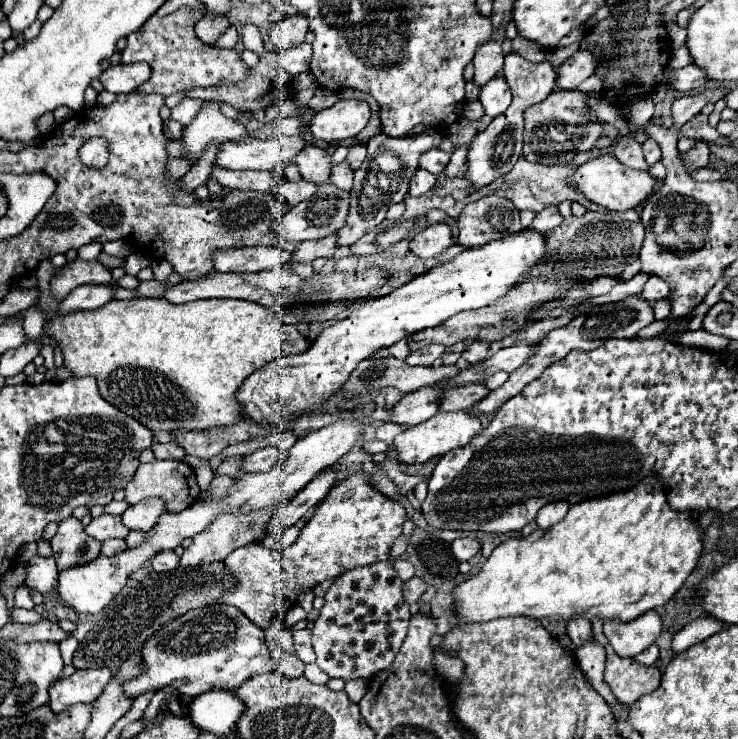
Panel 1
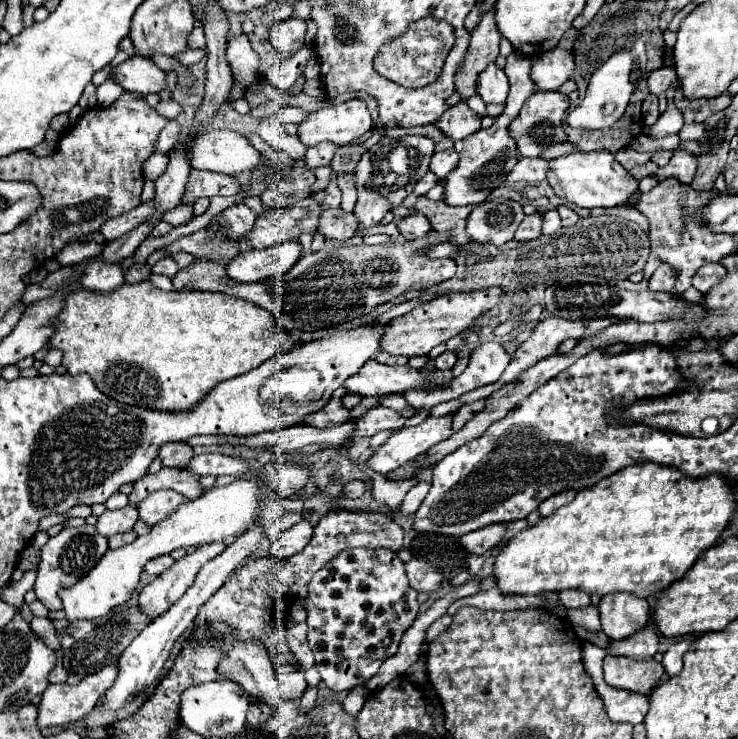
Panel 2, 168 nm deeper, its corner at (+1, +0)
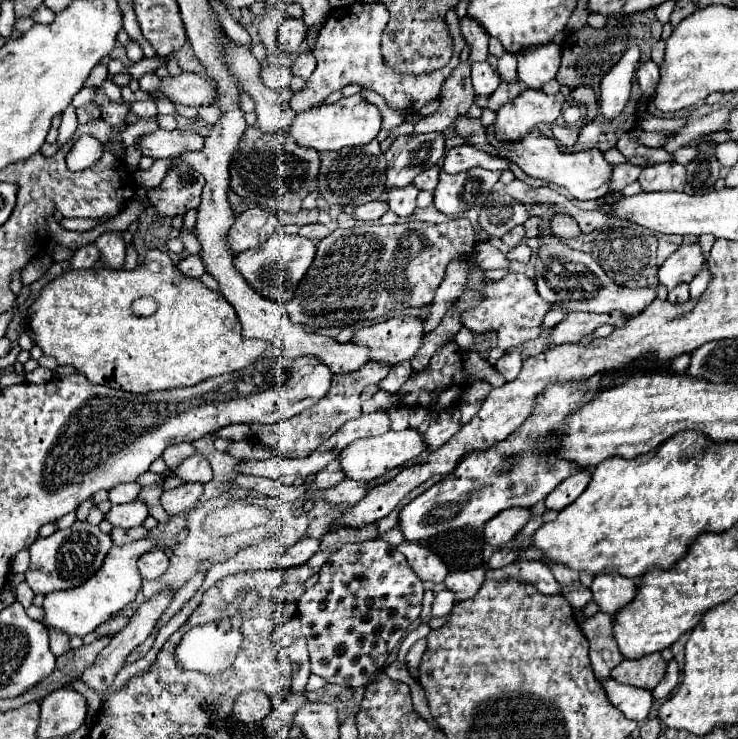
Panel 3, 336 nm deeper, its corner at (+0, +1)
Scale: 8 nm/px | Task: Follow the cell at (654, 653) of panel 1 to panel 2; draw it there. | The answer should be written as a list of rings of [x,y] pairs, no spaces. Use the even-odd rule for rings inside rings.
[[[650,622],[642,632],[636,632],[634,636],[630,636],[630,640],[614,642],[610,652],[632,660],[650,660],[658,652],[658,632]]]

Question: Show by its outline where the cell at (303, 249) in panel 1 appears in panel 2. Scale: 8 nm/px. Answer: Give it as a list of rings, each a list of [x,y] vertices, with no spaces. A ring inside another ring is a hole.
[[[342,208],[324,210],[318,234],[322,234],[326,240],[344,244],[356,234],[356,218],[350,212],[344,212]]]

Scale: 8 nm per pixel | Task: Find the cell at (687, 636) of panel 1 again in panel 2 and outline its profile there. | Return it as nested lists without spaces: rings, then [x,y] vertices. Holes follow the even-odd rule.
[[[690,636],[690,638],[684,638],[682,642],[676,642],[676,644],[670,646],[670,650],[664,654],[664,660],[662,660],[668,676],[676,676],[676,674],[682,670],[682,658],[684,658],[684,654],[688,652],[690,644],[696,642],[698,638],[700,638],[700,636]]]

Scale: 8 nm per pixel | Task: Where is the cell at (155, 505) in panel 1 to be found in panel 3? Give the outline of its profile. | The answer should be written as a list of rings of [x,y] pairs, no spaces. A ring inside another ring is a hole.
[[[189,483],[189,485],[181,485],[177,489],[165,491],[161,495],[161,503],[169,515],[179,515],[179,513],[193,509],[201,495],[203,495],[203,485],[201,483]]]

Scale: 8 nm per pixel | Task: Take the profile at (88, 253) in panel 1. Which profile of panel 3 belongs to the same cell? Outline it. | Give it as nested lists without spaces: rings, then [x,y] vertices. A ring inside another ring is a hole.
[[[61,219],[61,227],[67,231],[89,231],[99,223],[93,219]]]

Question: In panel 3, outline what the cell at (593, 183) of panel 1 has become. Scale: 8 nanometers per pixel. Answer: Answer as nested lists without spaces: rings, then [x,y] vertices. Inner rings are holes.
[[[533,131],[531,135],[523,135],[523,139],[509,143],[509,147],[507,145],[497,147],[497,157],[517,163],[531,177],[547,179],[549,183],[565,187],[581,201],[603,199],[609,193],[609,181],[611,181],[613,167],[603,159],[603,153],[595,147],[587,151],[577,151],[577,153],[561,153],[557,143],[551,137],[545,137],[539,131]]]

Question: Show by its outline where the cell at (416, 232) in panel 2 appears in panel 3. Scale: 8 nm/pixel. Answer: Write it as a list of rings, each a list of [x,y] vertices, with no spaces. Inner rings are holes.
[[[411,183],[403,189],[391,189],[387,191],[387,201],[389,201],[389,209],[395,211],[401,219],[411,219],[411,213],[415,211],[415,197],[417,197],[419,189]]]

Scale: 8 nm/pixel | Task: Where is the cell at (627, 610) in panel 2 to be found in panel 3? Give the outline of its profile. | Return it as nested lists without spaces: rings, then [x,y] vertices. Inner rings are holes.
[[[603,573],[593,577],[591,591],[599,609],[603,613],[615,615],[621,607],[631,603],[631,599],[637,593],[637,585],[633,579],[623,579],[615,573]]]

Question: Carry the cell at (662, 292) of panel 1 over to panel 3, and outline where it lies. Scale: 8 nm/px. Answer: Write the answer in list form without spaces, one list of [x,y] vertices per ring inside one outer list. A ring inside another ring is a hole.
[[[683,243],[659,267],[659,283],[663,283],[667,289],[677,287],[679,283],[691,283],[703,265],[705,253],[701,251],[699,243]]]

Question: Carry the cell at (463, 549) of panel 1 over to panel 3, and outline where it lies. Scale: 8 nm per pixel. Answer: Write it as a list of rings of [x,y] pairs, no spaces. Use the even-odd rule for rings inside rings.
[[[509,507],[503,515],[495,515],[485,527],[485,541],[491,545],[507,545],[529,521],[529,507]]]

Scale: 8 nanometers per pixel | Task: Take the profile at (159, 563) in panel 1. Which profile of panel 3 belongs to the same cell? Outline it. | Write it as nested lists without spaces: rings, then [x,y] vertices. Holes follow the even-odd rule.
[[[155,547],[155,549],[147,551],[145,555],[141,555],[141,559],[137,563],[139,573],[141,573],[143,579],[157,579],[159,575],[165,573],[167,565],[169,565],[169,559],[163,553],[163,549],[159,549],[159,547]]]

